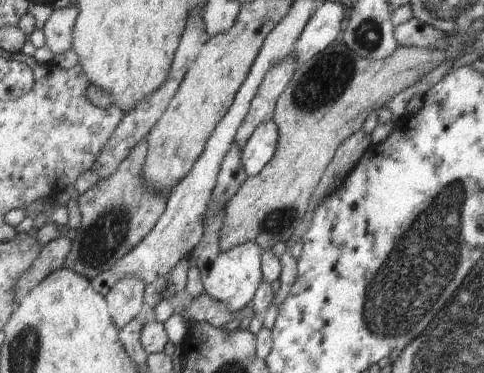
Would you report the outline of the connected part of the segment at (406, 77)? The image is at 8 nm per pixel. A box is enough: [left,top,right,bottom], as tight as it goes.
[220,34,465,252]

